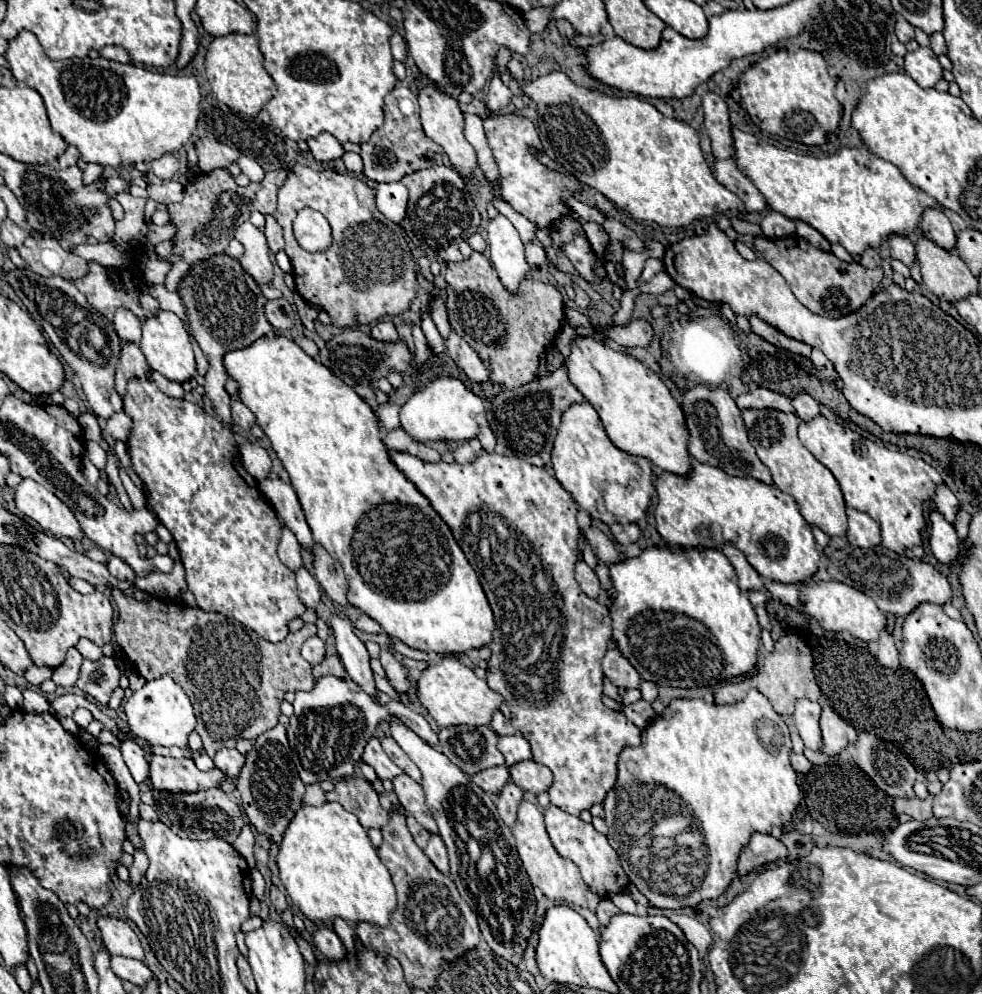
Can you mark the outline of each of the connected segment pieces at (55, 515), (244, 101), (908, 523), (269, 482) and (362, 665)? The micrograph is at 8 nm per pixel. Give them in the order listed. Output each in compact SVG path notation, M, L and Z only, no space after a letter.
M23 479L17 487L15 503L21 513L37 521L43 531L51 531L55 537L83 539L85 535L71 509L33 479Z
M231 33L225 37L215 37L207 49L205 69L213 93L235 115L257 115L277 93L273 79L269 79L267 71L261 65L261 51L255 35Z
M819 415L813 423L799 425L799 439L841 485L847 507L867 513L881 527L881 547L895 553L923 545L921 531L927 527L925 509L935 497L941 475L921 459L881 447L859 433Z
M265 479L259 483L259 489L273 503L273 509L279 513L283 525L295 533L299 545L313 555L315 541L291 483L285 483L281 479Z
M333 615L329 621L329 627L333 629L333 635L337 641L337 653L345 665L345 671L365 693L373 695L377 687L373 681L373 671L369 667L369 653L363 641L355 637L351 621L341 615Z

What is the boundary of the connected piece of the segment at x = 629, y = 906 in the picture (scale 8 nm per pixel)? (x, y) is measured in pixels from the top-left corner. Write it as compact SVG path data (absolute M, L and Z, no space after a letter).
M621 893L621 895L615 895L613 899L611 899L623 913L629 913L629 915L633 915L635 911L637 911L637 907L635 907L635 901L629 897L629 893Z

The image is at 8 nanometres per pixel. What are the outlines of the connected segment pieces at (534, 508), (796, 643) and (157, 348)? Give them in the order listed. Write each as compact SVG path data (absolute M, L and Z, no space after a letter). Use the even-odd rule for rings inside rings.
M391 451L389 453L391 463L427 497L427 501L431 503L431 507L439 513L439 517L449 525L449 529L453 531L453 537L457 543L461 543L461 551L465 553L467 561L471 563L471 567L475 569L483 591L489 599L489 605L493 609L495 615L495 631L493 631L493 641L491 641L491 659L489 659L489 667L487 667L487 683L489 687L493 687L493 691L501 693L505 697L505 703L501 705L501 713L513 723L513 727L529 741L531 751L533 751L533 761L547 765L553 771L553 785L549 787L549 797L551 803L557 805L559 809L571 813L571 815L579 815L583 809L591 809L595 803L603 803L607 791L615 785L617 781L617 759L619 753L625 747L637 747L641 743L641 731L639 727L635 727L633 723L629 723L629 719L625 719L623 711L613 711L609 707L605 707L601 703L601 695L603 695L603 671L601 671L601 659L609 647L609 639L611 639L611 617L609 617L609 609L603 607L599 601L589 599L577 585L575 581L575 563L577 563L577 539L579 539L579 525L575 521L575 513L577 513L577 503L571 497L569 491L563 489L563 485L555 479L555 475L547 473L543 467L535 467L523 459L517 457L503 457L497 453L487 453L483 451L473 463L461 465L461 463L425 463L409 453L399 453L399 451ZM583 619L591 619L589 627Z
M781 635L781 639L775 643L775 649L765 657L765 665L747 681L731 681L721 685L715 691L715 703L737 703L745 697L747 689L753 687L761 691L773 705L773 709L779 715L791 715L795 709L795 701L801 697L807 697L811 701L817 701L821 697L821 689L817 687L817 681L813 677L813 657L809 655L807 645L797 635Z
M159 311L153 319L147 319L143 323L143 337L139 343L147 363L151 365L153 371L161 373L163 377L183 383L189 381L195 375L195 357L193 357L193 347L189 341L189 335L183 327L183 321L171 313L171 311Z

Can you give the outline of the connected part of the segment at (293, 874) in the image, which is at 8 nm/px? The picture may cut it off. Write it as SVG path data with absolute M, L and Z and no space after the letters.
M325 803L321 807L307 807L303 805L295 817L291 819L283 841L279 845L277 853L277 867L279 877L291 897L291 901L297 905L297 909L313 923L333 925L333 921L345 919L349 923L373 923L379 927L389 925L389 915L395 909L395 889L391 883L391 875L387 867L377 857L377 851L373 849L367 831L361 827L357 815L345 811L339 803Z

